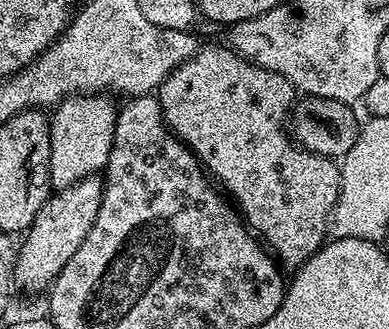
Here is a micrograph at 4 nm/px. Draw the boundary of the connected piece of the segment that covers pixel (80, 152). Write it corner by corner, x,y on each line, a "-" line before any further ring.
104,94
69,96
55,105
50,116
50,178
52,188
59,190
74,186
87,176
103,173
108,166
110,150
114,142
117,105
111,104

